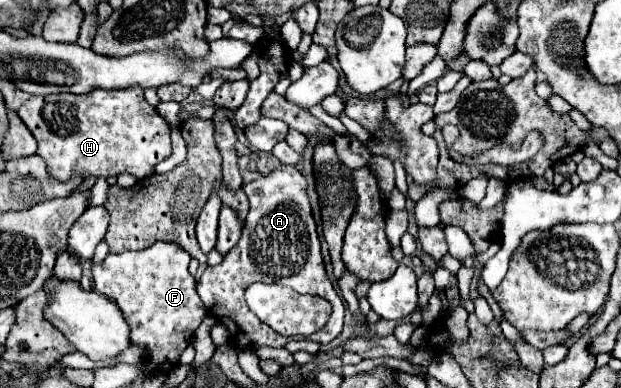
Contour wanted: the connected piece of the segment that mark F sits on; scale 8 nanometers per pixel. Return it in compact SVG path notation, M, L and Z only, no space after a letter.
M155 242L139 252L107 254L99 266L93 266L93 286L121 308L131 326L131 342L147 348L153 370L167 372L177 366L181 352L193 342L193 334L207 314L195 290L197 282L189 274L189 262L189 252L175 242Z

